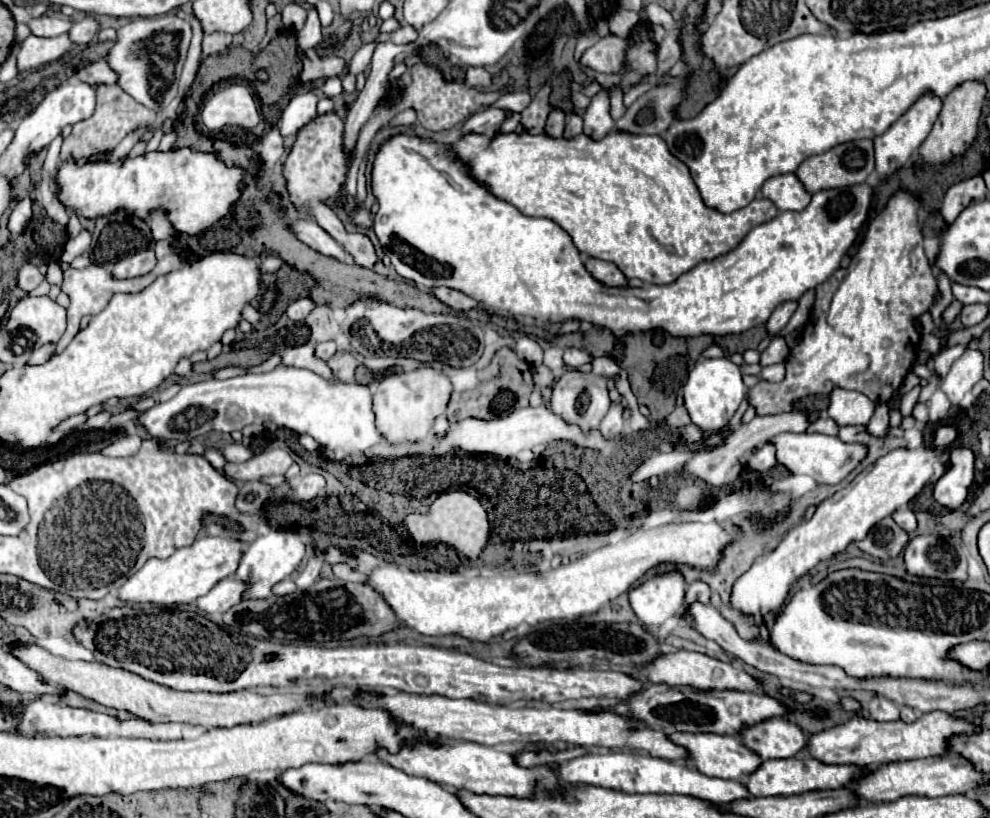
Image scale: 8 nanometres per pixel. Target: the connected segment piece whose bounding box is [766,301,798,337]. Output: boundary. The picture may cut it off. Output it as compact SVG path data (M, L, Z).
M788 301L788 303L782 303L776 307L776 311L770 315L770 319L766 323L770 337L774 337L790 321L790 317L794 315L796 309L798 309L798 301Z

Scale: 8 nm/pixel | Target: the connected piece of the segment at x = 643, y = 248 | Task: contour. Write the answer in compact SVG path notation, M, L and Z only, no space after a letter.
M612 129L604 139L594 141L580 133L572 139L554 139L546 131L530 135L520 133L464 133L450 145L454 159L468 167L470 177L488 187L490 193L510 205L522 215L546 217L558 223L574 241L580 253L614 263L628 279L642 279L648 285L668 285L680 275L694 269L700 261L720 257L734 249L742 237L760 223L778 215L770 199L758 197L746 209L730 215L708 209L688 173L688 167L678 161L658 135L634 135L622 129Z

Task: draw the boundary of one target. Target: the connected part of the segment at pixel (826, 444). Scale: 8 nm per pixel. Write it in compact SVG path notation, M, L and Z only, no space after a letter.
M780 433L772 439L768 439L776 447L776 461L778 465L784 465L792 475L812 475L818 483L836 485L840 483L864 457L866 457L866 445L852 445L842 443L838 437L822 435L822 433Z

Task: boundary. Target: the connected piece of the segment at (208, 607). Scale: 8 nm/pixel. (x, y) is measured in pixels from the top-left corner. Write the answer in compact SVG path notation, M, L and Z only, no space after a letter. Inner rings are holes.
M226 577L208 595L198 597L196 605L208 615L226 613L230 607L244 601L244 593L248 589L250 589L250 585L246 581L236 579L236 577Z

